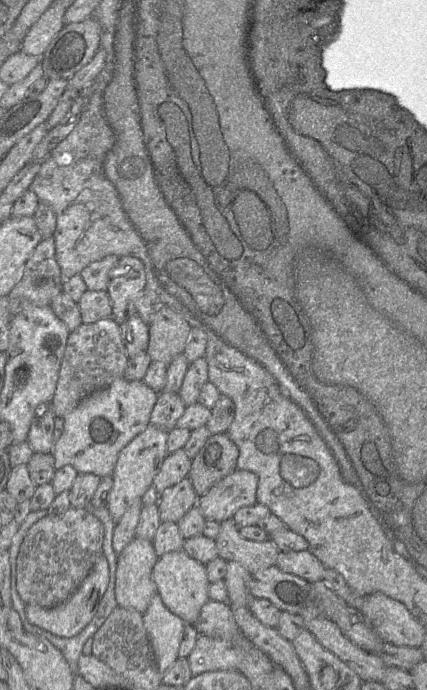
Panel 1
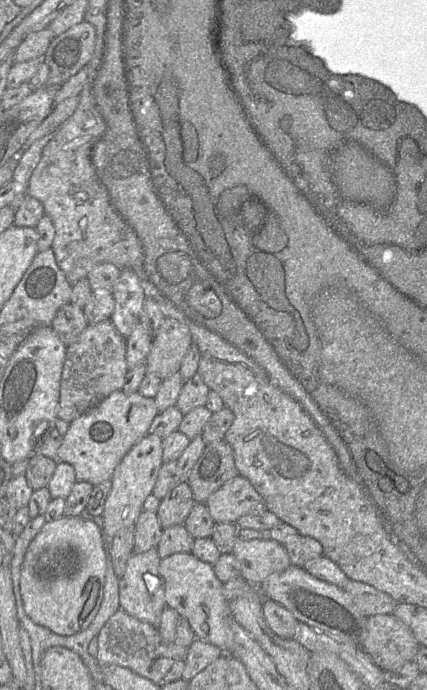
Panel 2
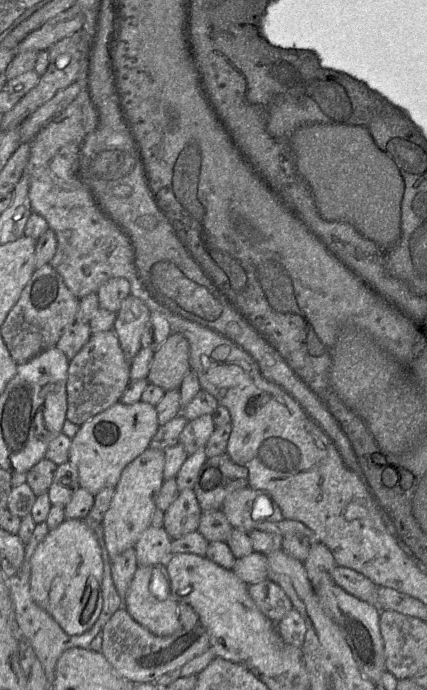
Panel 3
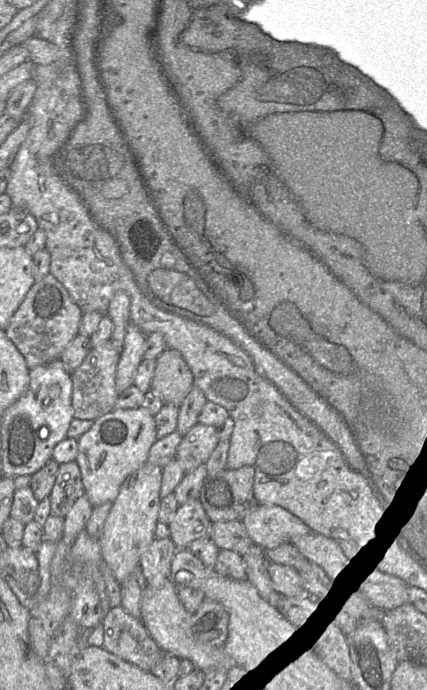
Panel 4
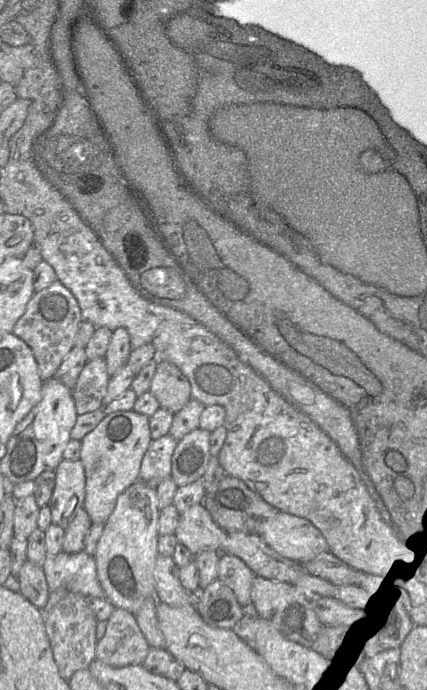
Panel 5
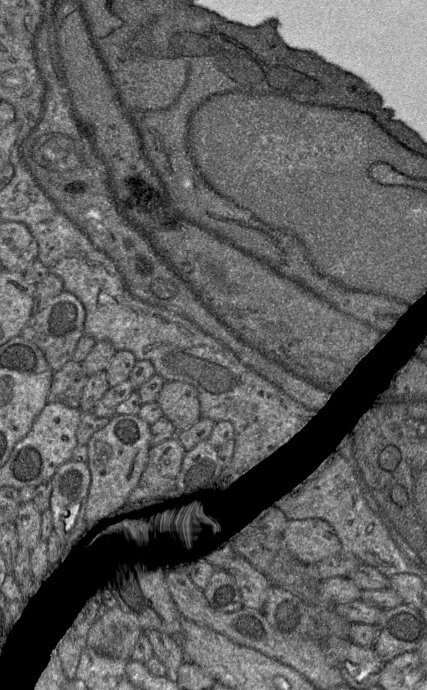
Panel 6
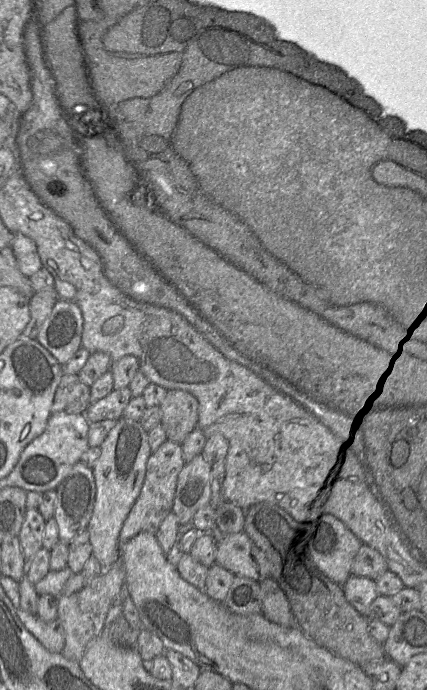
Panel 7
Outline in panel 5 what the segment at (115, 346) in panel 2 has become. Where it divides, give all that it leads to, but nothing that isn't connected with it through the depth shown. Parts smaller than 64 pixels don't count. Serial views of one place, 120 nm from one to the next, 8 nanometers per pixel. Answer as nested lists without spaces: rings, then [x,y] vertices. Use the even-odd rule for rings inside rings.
[[[105,357],[87,361],[72,390],[78,415],[103,408],[110,378]]]

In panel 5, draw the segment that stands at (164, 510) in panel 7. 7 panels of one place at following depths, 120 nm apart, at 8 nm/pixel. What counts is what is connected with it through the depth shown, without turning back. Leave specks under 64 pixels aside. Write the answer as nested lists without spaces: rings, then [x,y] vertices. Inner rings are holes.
[[[170,434],[152,440],[142,459],[138,480],[156,489],[161,481],[171,477],[172,455],[177,444]]]

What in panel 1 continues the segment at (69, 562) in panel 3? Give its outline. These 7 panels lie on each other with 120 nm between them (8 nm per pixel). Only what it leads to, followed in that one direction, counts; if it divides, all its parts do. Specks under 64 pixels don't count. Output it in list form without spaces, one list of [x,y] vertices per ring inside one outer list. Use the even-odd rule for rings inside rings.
[[[103,553],[97,558],[93,568],[76,591],[63,603],[53,608],[38,605],[25,605],[26,616],[30,623],[43,628],[59,637],[73,637],[80,633],[92,620],[109,583],[108,562]]]

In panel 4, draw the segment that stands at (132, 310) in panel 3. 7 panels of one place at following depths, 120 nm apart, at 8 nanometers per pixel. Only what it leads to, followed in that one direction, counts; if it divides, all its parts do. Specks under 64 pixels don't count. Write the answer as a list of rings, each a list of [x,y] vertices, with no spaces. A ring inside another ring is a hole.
[[[128,324],[116,371],[115,383],[119,394],[134,385],[137,369],[144,359],[146,337],[134,324]]]

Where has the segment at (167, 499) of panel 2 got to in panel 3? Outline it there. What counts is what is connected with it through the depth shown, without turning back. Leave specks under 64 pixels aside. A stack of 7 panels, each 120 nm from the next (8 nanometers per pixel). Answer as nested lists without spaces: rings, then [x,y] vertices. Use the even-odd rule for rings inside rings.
[[[193,489],[179,492],[176,500],[164,512],[163,528],[171,539],[197,531],[202,510]]]

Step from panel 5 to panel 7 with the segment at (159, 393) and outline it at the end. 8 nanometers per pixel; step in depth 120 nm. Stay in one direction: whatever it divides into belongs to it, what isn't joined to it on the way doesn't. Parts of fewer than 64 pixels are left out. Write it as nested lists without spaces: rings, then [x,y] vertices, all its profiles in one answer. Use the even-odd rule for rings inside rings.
[[[167,390],[159,408],[161,425],[166,432],[167,439],[181,445],[197,427],[197,399],[184,390]]]

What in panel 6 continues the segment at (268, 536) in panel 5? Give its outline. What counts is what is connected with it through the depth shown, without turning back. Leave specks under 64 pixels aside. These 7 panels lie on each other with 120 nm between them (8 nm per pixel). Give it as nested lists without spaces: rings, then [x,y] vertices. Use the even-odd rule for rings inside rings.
[[[291,519],[283,539],[287,550],[307,565],[337,555],[343,550],[333,527],[320,519]]]

